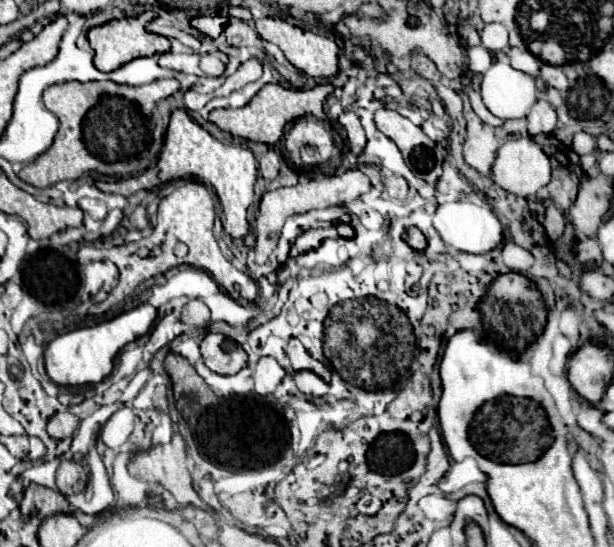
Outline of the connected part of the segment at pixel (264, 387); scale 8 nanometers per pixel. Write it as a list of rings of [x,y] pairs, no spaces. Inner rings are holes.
[[[264,356],[254,368],[254,390],[260,396],[272,394],[276,386],[282,382],[282,378],[284,378],[284,368],[274,358]]]

